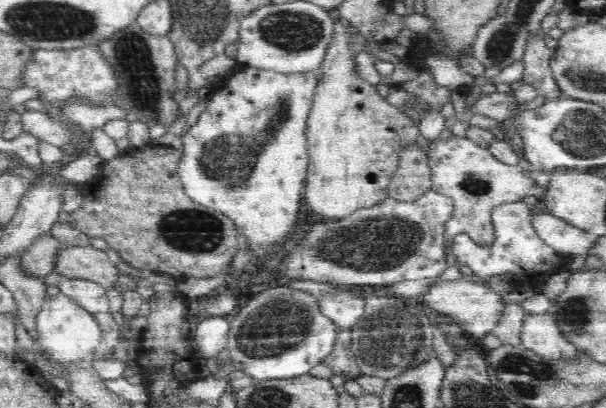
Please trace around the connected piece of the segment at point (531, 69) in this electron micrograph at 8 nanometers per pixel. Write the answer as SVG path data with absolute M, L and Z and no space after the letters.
M537 34L529 36L522 58L524 62L522 80L535 88L539 96L543 96L547 101L565 97L565 94L559 91L560 88L550 69L550 58L553 53L554 51L543 42L541 34Z

